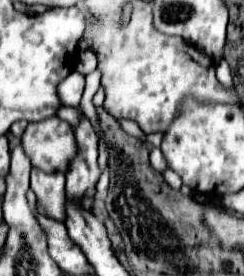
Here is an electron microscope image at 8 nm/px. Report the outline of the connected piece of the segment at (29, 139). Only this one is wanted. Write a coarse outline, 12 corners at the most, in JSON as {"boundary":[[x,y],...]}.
{"boundary":[[31,122],[21,146],[31,166],[65,174],[77,154],[71,124]]}

